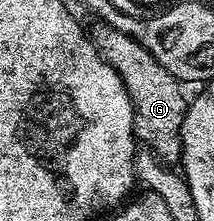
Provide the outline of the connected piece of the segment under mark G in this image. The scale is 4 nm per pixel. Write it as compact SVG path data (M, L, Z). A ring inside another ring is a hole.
M99 23L97 27L92 32L94 45L114 67L116 74L120 74L134 107L134 135L137 143L145 146L163 162L177 161L182 154L182 127L188 107L188 96L182 93L183 85L133 37L118 33L104 23Z

